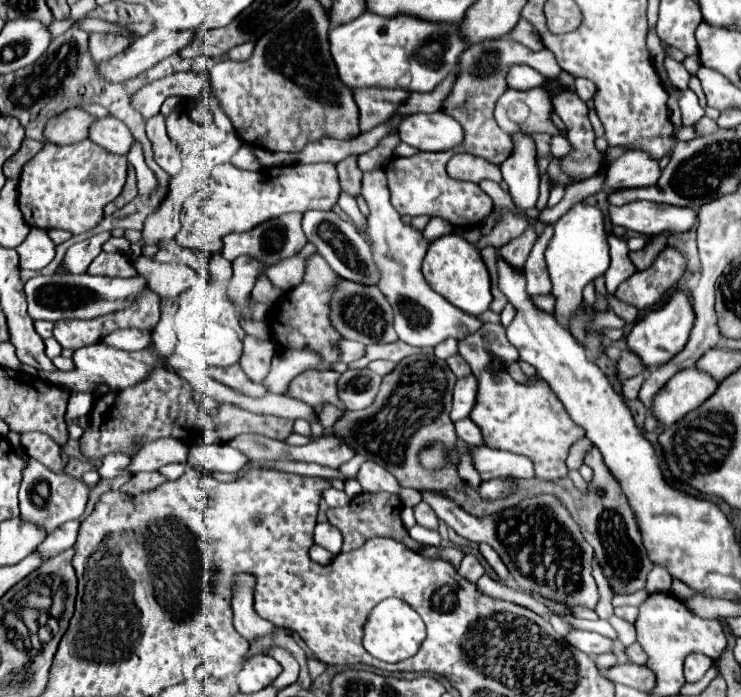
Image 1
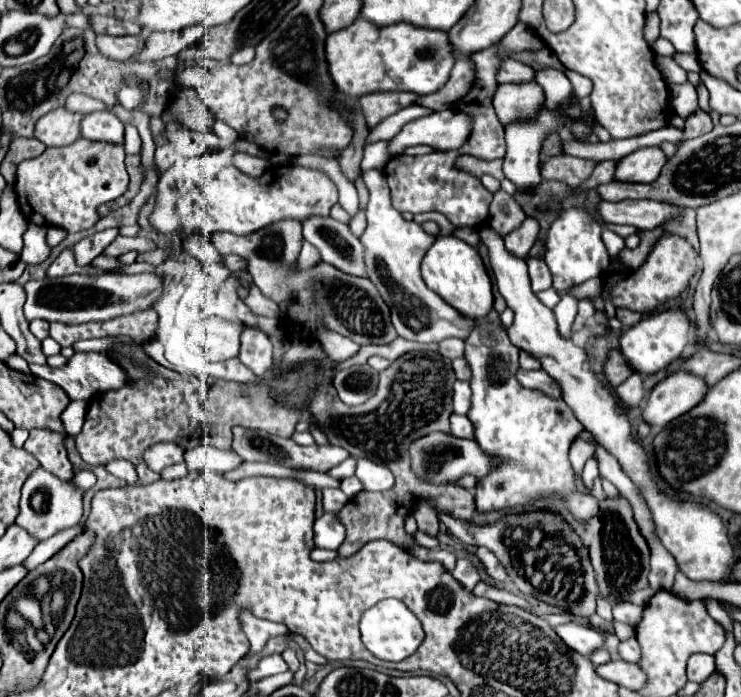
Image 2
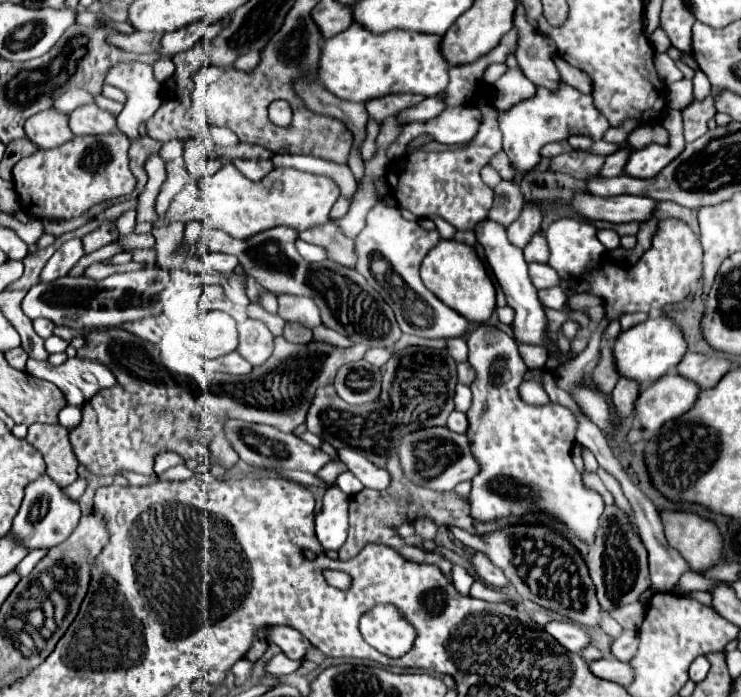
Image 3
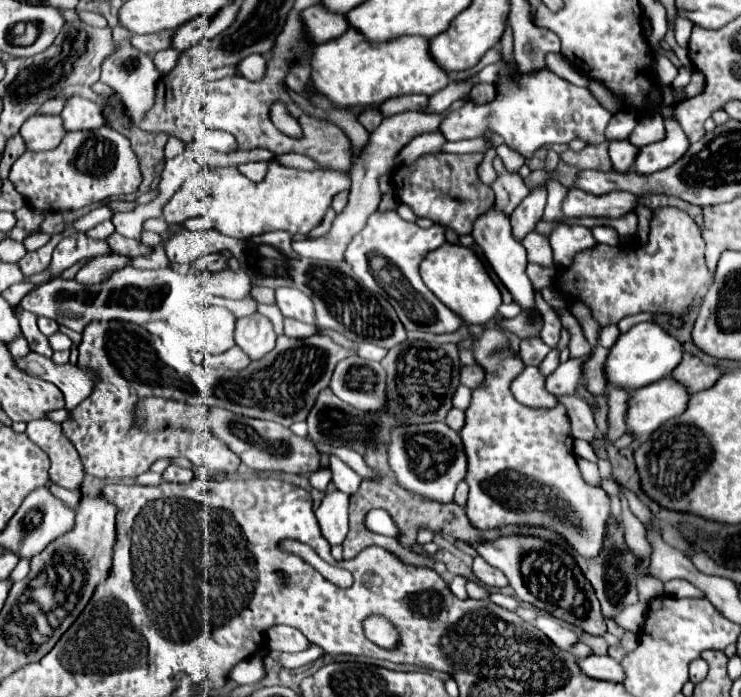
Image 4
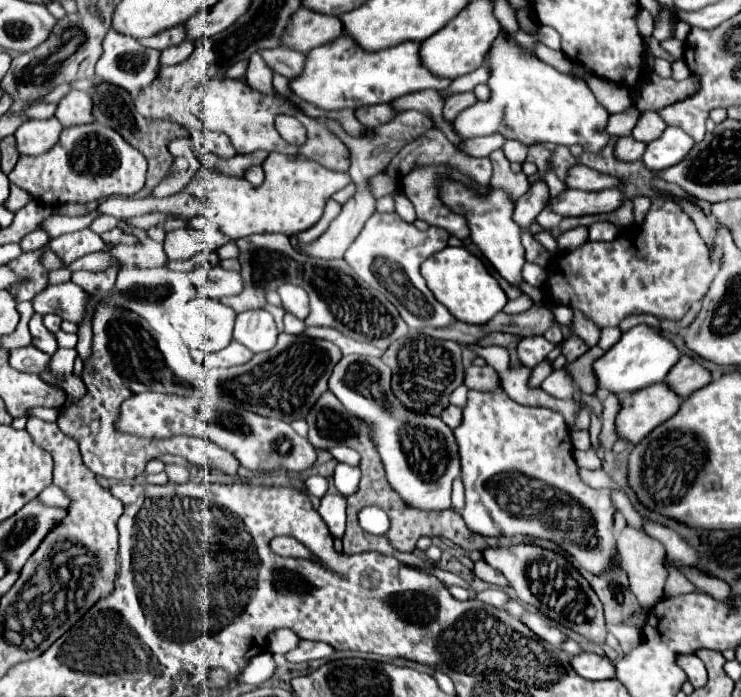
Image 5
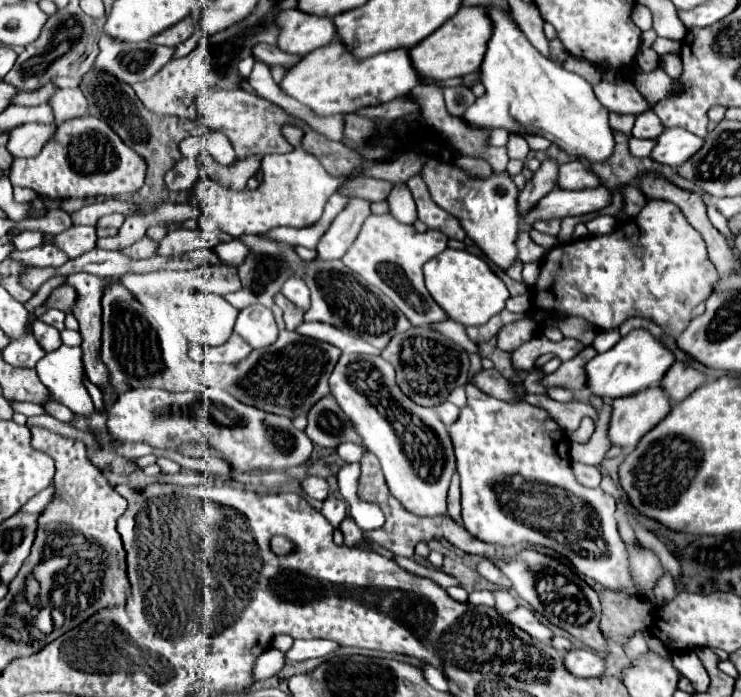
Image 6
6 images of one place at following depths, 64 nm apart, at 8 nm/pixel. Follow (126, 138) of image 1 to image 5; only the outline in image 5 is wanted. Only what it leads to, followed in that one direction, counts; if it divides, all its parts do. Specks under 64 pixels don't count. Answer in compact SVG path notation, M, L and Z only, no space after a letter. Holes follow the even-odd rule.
M72 90L68 96L64 96L58 104L56 114L64 128L70 128L76 124L90 124L96 120L92 116L92 98L80 90Z

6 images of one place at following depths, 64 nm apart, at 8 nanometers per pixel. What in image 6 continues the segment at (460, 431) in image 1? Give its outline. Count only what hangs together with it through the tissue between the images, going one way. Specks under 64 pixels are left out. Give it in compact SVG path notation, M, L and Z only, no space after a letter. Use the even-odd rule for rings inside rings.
M444 402L444 404L440 404L440 406L436 408L436 414L440 416L440 420L442 420L446 426L450 426L450 424L454 424L454 422L458 420L460 410L458 410L456 406L452 406L450 402Z

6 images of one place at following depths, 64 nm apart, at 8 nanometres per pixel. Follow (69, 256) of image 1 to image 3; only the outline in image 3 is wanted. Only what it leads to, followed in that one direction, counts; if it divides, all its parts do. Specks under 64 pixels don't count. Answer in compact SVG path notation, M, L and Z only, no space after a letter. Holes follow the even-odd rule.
M104 224L102 228L90 232L90 234L86 234L86 236L82 238L84 254L90 254L90 252L94 252L94 250L98 250L98 248L110 244L110 242L116 242L118 236L120 236L120 234L118 234L118 228L116 228L114 224Z

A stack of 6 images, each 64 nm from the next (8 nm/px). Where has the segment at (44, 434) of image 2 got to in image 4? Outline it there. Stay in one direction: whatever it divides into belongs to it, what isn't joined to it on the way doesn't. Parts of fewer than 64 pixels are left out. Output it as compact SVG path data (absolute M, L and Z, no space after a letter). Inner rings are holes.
M34 420L28 424L26 434L32 442L36 442L36 446L40 446L48 454L48 474L52 476L52 482L68 490L80 488L84 480L84 468L80 464L76 448L64 436L60 424L52 420Z

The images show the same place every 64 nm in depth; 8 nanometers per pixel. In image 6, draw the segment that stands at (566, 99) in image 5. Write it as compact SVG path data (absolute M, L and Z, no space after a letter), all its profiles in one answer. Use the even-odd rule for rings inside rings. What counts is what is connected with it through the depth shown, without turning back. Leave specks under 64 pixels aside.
M488 6L488 12L494 22L494 34L482 62L482 84L486 86L486 94L466 108L462 120L480 130L504 128L520 136L536 134L558 144L568 154L582 156L590 162L610 158L614 138L608 126L608 110L598 102L592 86L578 74L552 64L536 52L508 12L492 6Z

